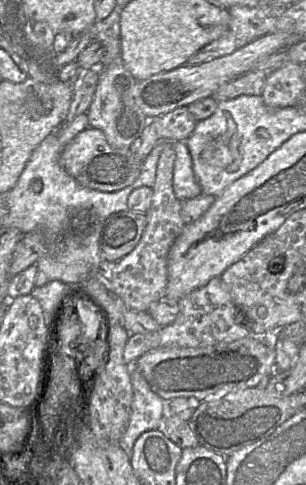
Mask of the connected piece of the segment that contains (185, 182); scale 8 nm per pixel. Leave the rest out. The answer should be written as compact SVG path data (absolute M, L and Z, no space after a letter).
M171 141L176 152L173 172L173 189L181 201L197 197L201 187L193 171L192 157L186 141Z

